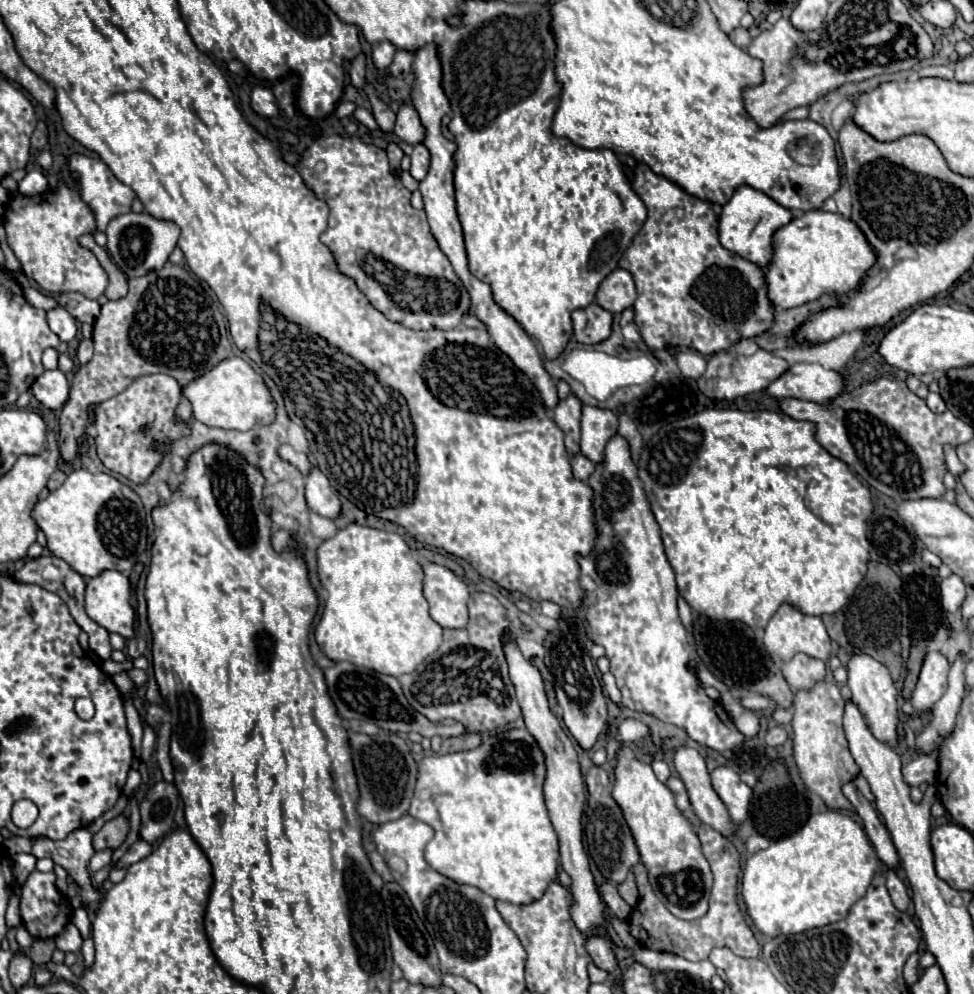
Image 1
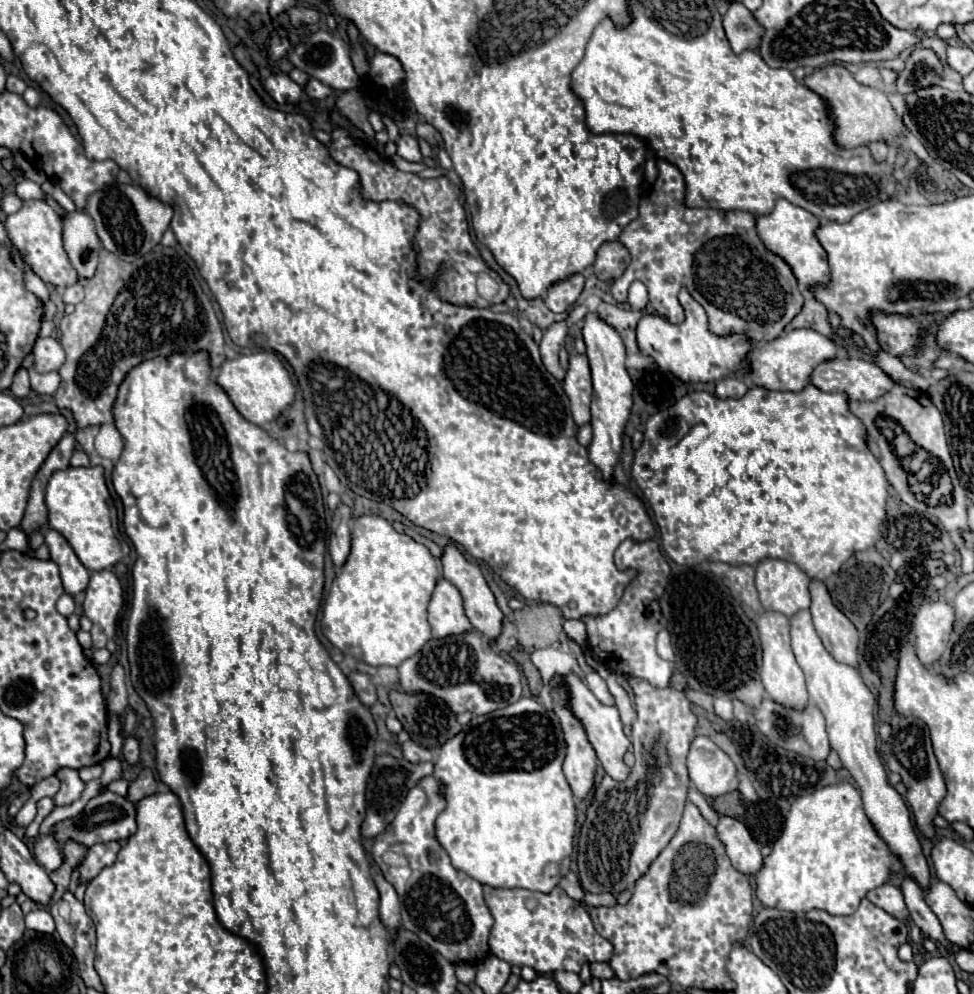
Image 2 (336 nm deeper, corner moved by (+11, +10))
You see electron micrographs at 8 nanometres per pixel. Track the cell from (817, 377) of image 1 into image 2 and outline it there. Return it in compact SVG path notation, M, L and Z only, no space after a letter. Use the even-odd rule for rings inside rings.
M841 354L835 360L819 364L813 370L811 384L823 392L845 392L851 400L871 402L885 396L895 382L871 360Z

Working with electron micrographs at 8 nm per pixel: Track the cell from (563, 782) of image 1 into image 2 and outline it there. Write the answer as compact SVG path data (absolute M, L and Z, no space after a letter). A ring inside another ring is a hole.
M447 544L447 546L443 548L441 564L443 564L443 578L449 580L453 586L457 586L457 590L461 592L463 602L465 602L465 614L467 614L467 618L471 620L471 624L473 624L479 632L483 632L485 638L489 638L489 640L497 638L499 632L501 632L503 612L497 608L495 596L493 596L493 592L489 590L489 586L487 586L487 582L485 582L481 570L479 570L479 566L473 564L473 562L469 562L469 560L463 556L463 552L461 552L455 544Z

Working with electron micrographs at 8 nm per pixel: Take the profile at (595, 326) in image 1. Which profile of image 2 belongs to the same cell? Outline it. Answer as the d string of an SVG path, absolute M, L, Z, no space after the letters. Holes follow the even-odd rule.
M573 274L561 282L555 282L547 288L543 300L553 312L567 312L571 304L577 300L577 296L583 290L583 274Z

